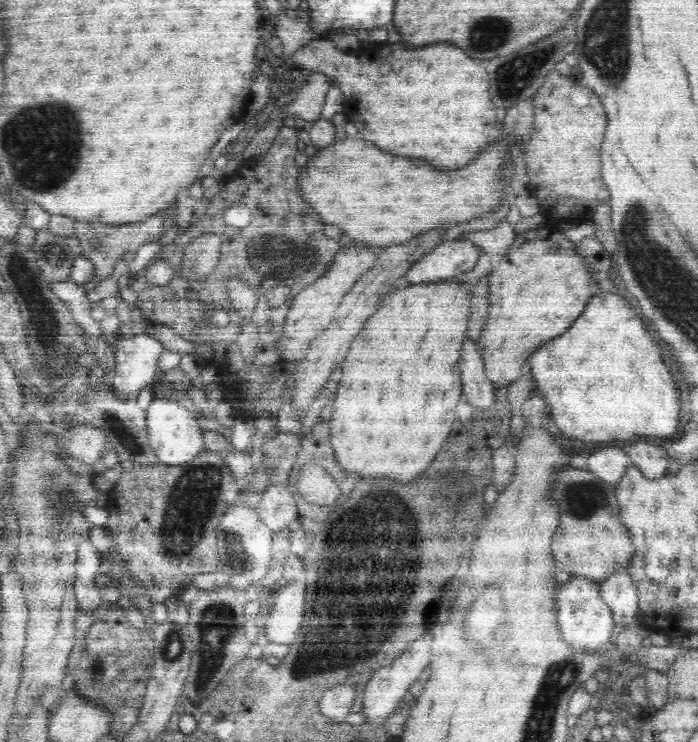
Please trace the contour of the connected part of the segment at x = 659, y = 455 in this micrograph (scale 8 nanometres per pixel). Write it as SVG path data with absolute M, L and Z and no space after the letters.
M636 442L624 446L624 452L630 457L631 464L638 467L649 479L657 479L669 472L671 456L661 446Z

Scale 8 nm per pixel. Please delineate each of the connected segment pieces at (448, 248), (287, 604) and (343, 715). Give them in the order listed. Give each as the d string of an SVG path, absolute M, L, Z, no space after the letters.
M444 240L408 268L406 280L414 285L457 279L476 266L481 253L472 241Z
M294 582L290 586L286 586L284 590L278 592L278 598L270 598L270 600L276 600L272 612L268 612L268 620L264 622L264 628L266 628L266 636L272 640L272 642L278 642L278 644L292 644L296 638L296 632L300 630L302 622L304 622L304 604L306 604L306 584L304 582Z
M334 686L334 688L326 690L320 700L322 714L328 716L330 720L344 722L350 726L364 724L362 711L350 712L350 708L354 704L354 692L356 692L354 686Z

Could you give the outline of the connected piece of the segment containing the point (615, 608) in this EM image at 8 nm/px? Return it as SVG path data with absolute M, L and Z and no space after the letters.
M626 571L614 572L599 582L601 598L612 611L615 624L629 625L638 620L637 589Z

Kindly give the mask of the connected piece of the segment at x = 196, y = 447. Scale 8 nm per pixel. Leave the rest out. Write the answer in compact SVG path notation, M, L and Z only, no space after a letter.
M154 398L147 408L145 422L149 445L158 455L159 463L180 466L204 451L203 431L198 426L197 417L180 407L174 399Z

